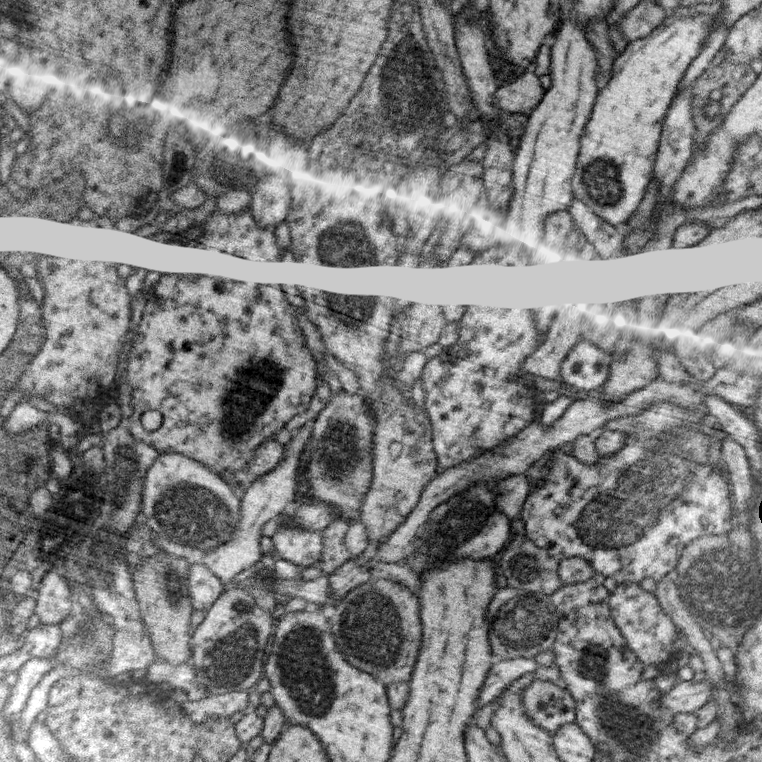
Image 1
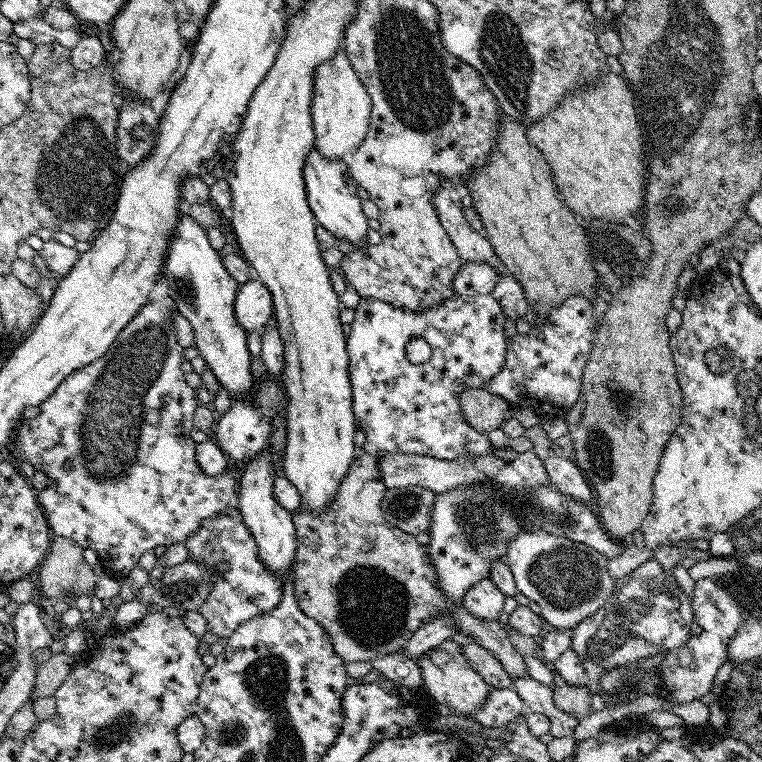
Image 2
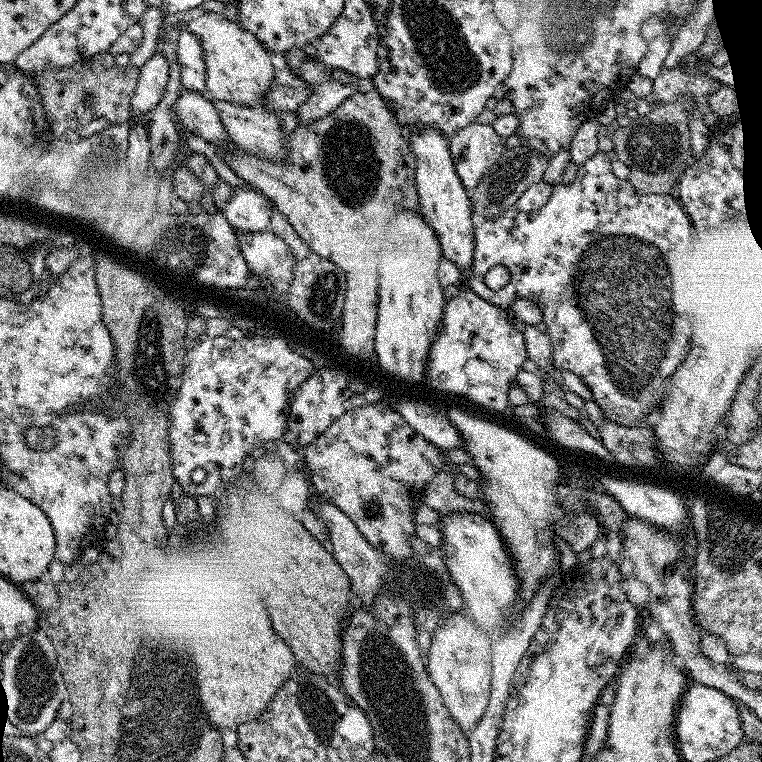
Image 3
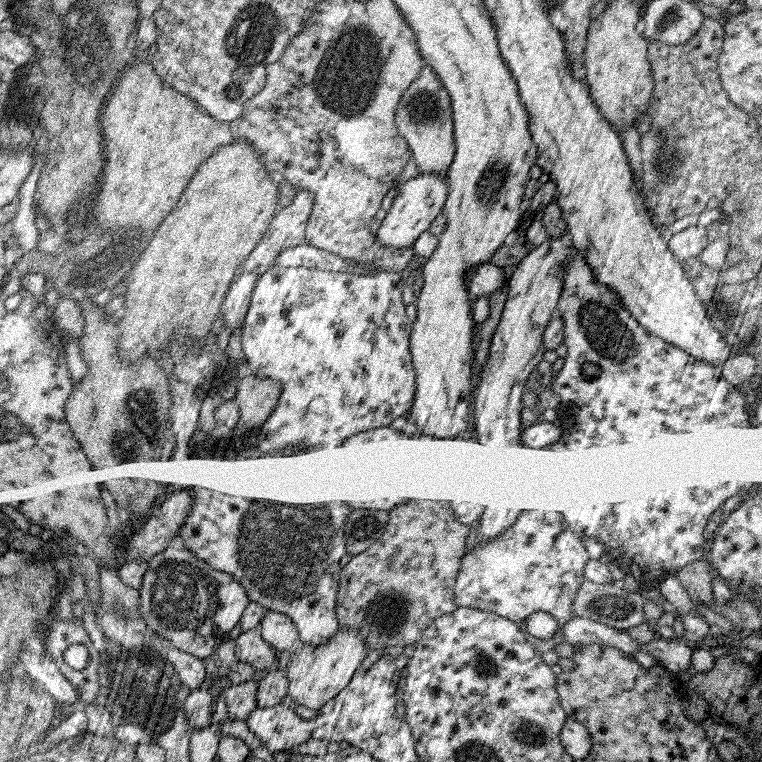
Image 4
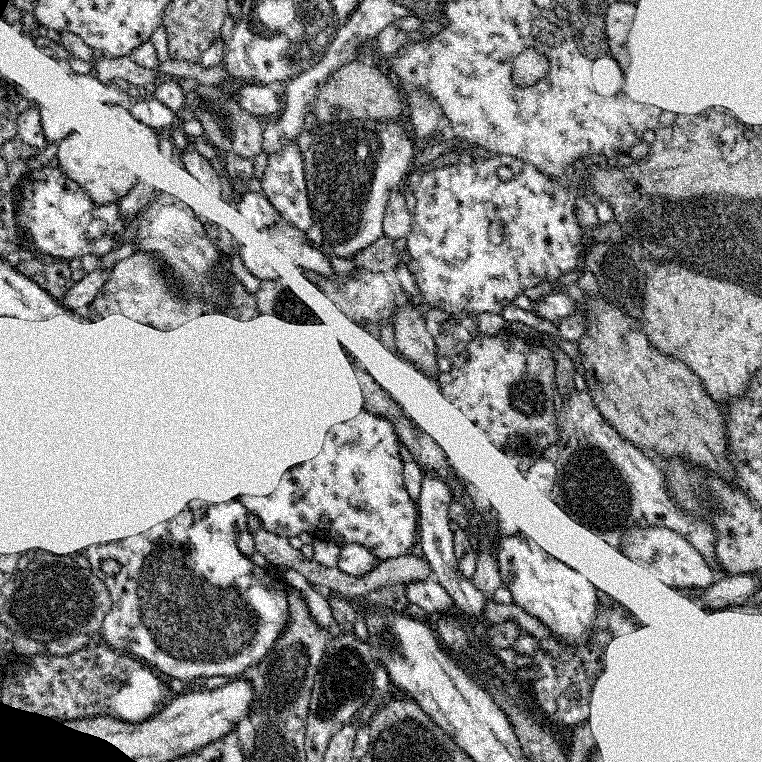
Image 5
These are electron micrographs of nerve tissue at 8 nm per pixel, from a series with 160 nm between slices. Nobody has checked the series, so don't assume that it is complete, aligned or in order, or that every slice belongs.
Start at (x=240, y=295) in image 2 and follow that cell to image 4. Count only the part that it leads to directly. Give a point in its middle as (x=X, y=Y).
(x=483, y=281)

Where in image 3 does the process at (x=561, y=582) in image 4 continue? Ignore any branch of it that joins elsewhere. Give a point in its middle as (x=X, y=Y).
(x=476, y=147)

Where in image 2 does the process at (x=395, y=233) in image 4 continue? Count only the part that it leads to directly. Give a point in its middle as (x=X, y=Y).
(x=331, y=196)

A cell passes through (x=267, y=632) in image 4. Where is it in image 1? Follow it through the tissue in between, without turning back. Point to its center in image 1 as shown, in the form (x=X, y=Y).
(x=300, y=546)

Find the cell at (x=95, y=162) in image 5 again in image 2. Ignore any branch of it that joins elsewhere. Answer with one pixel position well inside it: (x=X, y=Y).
(x=448, y=681)

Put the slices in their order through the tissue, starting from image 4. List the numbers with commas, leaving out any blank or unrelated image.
4, 2, 3, 5, 1

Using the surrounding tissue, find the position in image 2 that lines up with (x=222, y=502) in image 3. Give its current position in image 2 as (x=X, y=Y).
(x=560, y=265)

